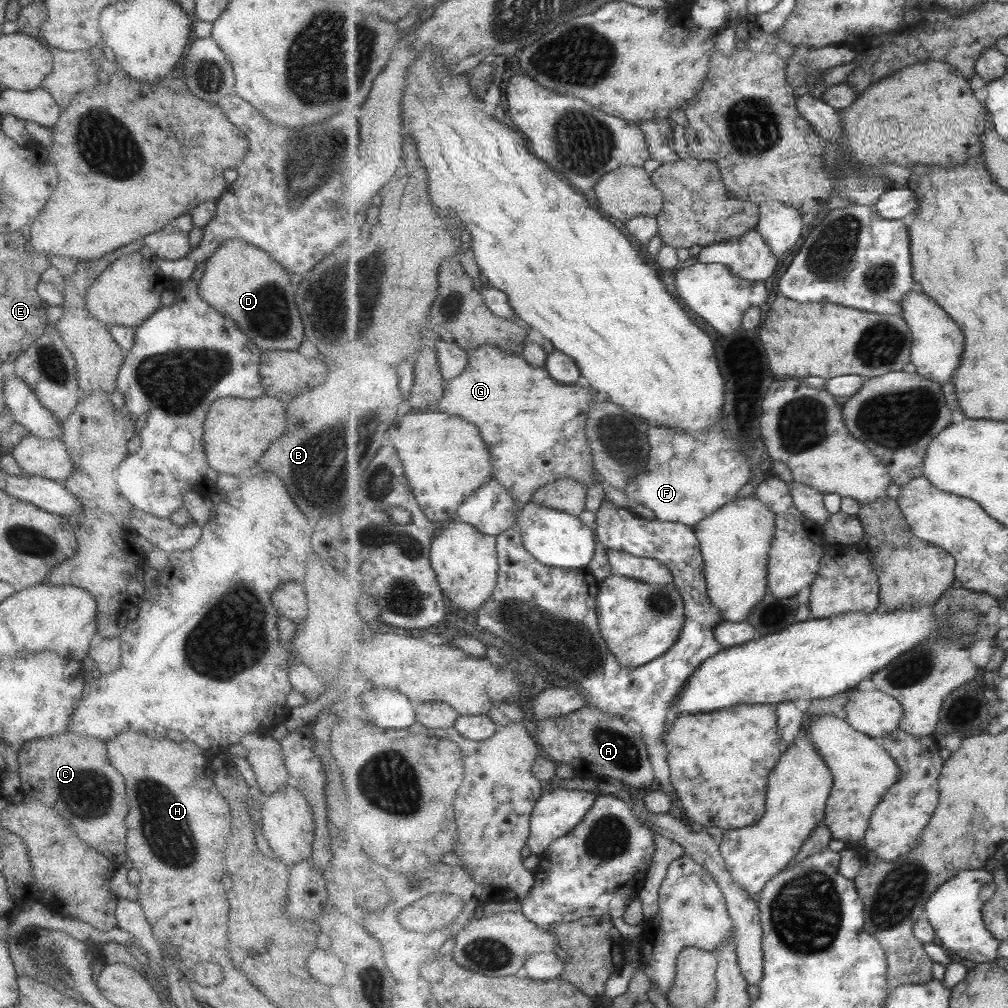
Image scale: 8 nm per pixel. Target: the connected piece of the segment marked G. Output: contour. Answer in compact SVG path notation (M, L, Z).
M487 344L470 353L470 363L463 376L451 382L446 381L445 396L435 408L453 416L461 416L481 428L483 440L487 440L487 448L491 448L491 454L495 456L494 478L511 491L517 513L527 506L539 489L559 479L573 477L586 486L593 480L602 480L596 472L593 449L585 432L590 406L592 402L598 402L601 396L593 386L563 384L555 380L546 367L535 368L523 356Z

